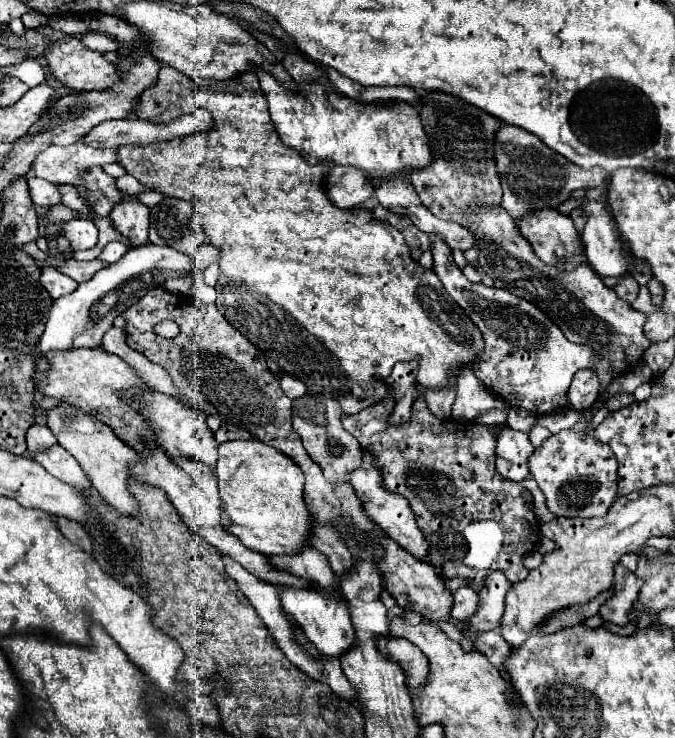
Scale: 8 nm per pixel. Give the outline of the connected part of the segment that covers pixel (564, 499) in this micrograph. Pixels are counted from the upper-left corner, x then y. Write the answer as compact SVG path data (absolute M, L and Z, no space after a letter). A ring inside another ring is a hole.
M575 429L549 435L529 457L529 471L545 495L547 509L557 517L601 517L617 495L617 459L613 451Z

